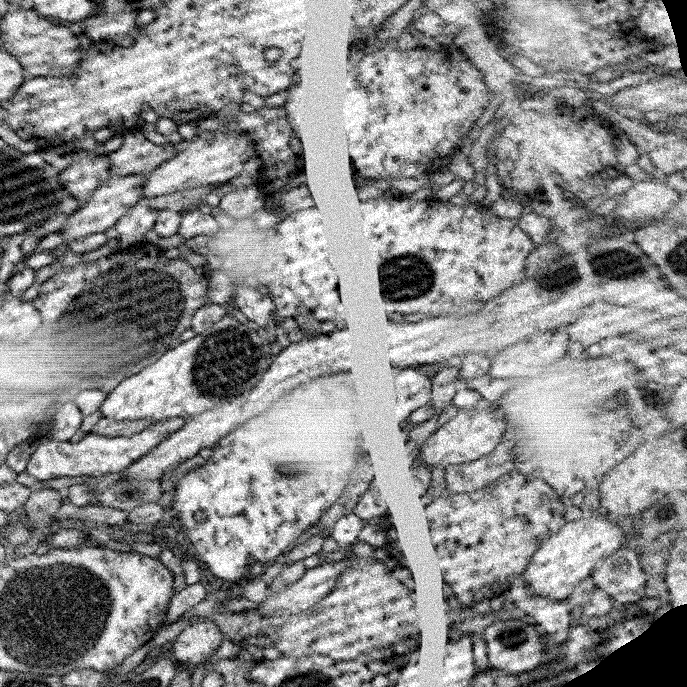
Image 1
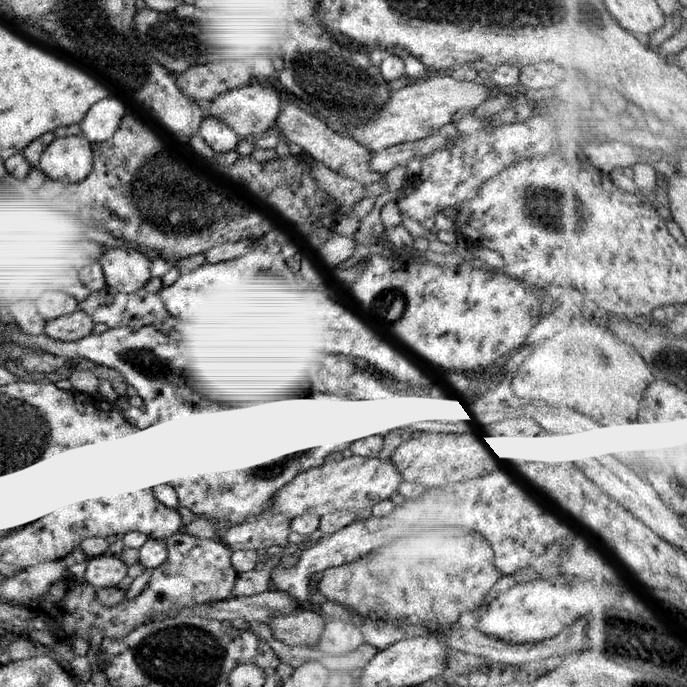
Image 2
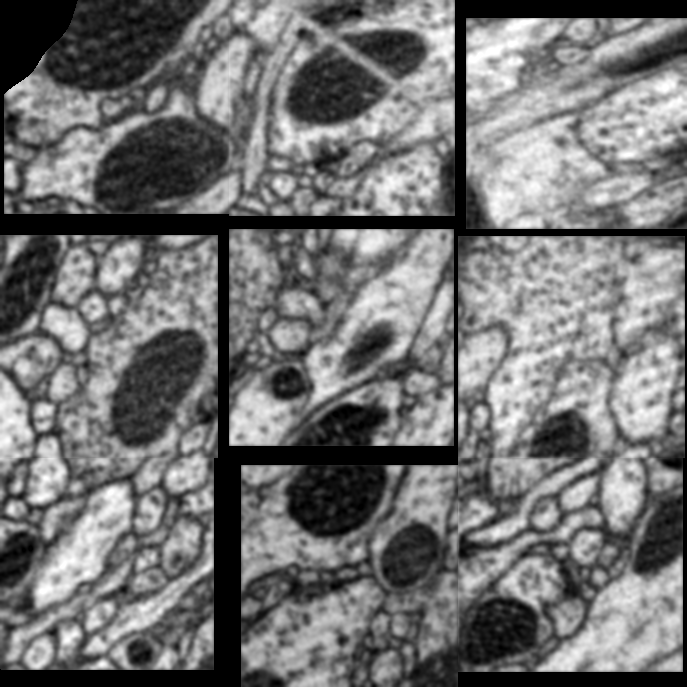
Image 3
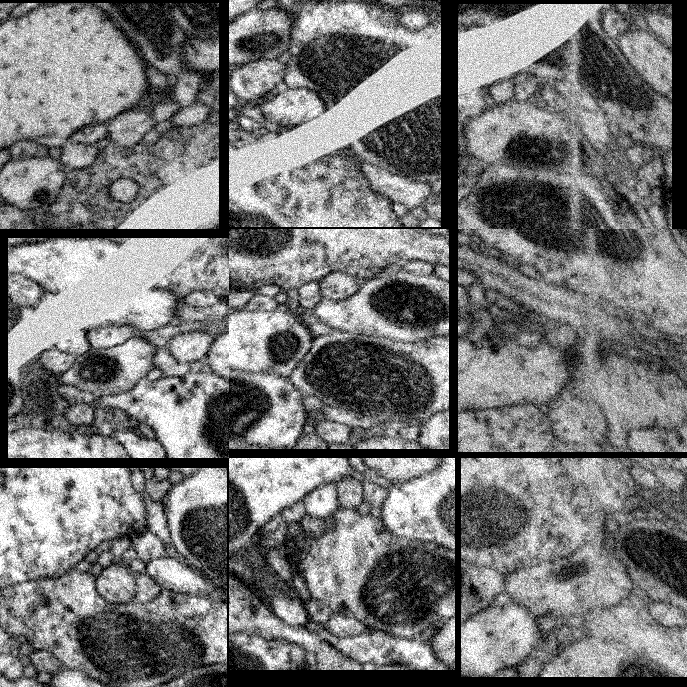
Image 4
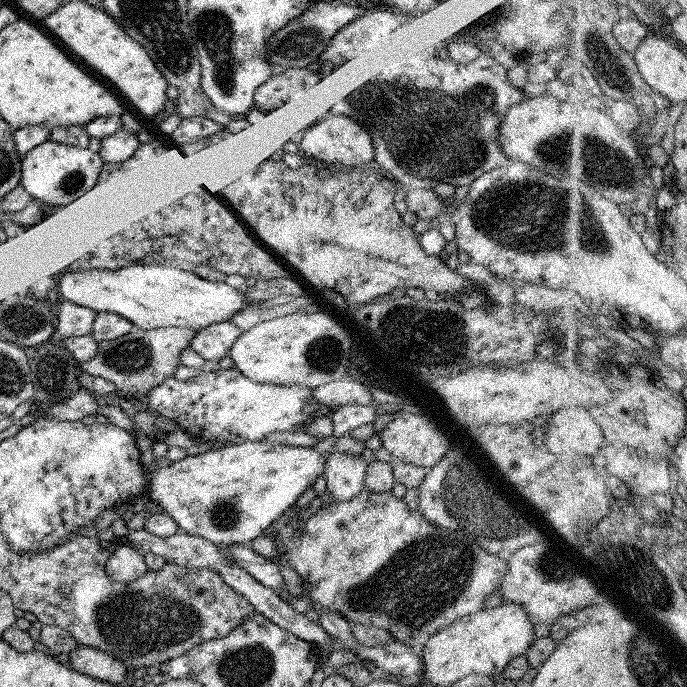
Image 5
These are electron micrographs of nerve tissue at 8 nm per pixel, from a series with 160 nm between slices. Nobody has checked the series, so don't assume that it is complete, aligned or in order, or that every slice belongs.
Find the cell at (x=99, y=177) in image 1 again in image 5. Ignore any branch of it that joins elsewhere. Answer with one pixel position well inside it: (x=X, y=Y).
(x=289, y=88)

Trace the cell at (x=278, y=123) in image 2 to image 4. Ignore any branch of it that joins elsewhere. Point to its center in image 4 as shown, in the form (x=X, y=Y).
(x=410, y=193)

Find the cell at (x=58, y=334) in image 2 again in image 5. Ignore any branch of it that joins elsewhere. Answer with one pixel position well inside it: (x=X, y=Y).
(x=138, y=363)

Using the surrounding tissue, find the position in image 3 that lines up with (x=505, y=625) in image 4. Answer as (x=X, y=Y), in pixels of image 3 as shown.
(x=642, y=386)

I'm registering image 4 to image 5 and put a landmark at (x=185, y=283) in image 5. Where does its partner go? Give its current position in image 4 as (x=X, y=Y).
(x=181, y=297)

